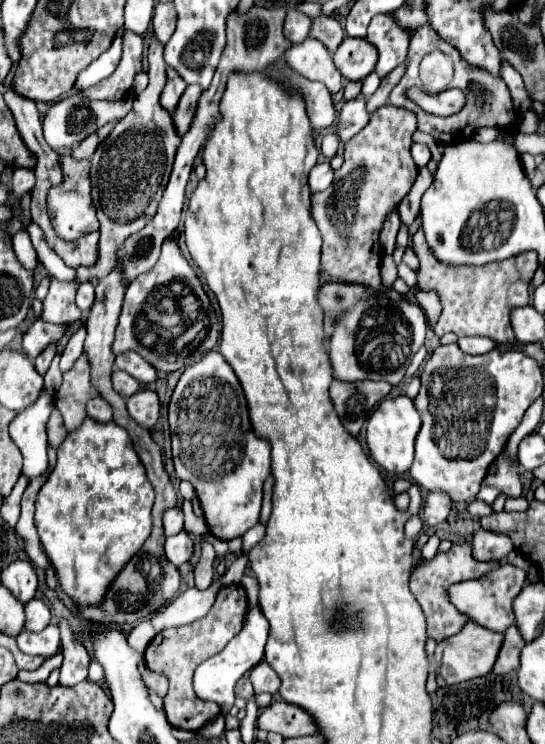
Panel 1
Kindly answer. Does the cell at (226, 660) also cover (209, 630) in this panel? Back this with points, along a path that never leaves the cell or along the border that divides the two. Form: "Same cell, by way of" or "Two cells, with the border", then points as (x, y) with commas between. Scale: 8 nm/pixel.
Two cells, with the border (193, 682), (196, 668), (208, 660), (208, 658), (212, 658), (212, 656), (224, 650), (230, 643), (230, 640), (240, 632), (244, 625), (246, 614)

